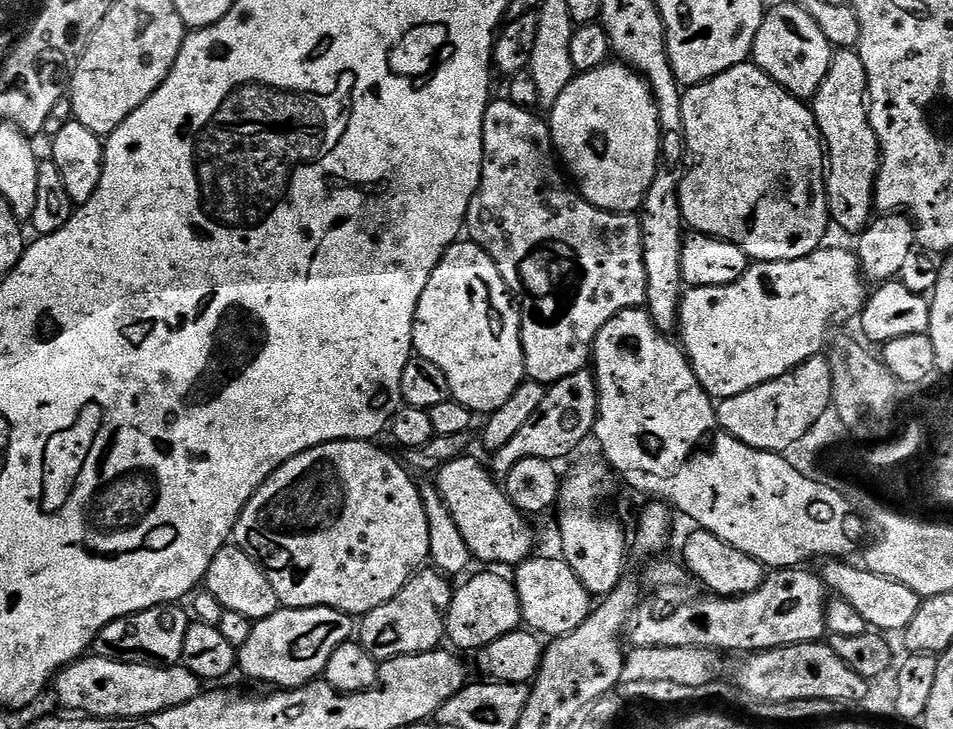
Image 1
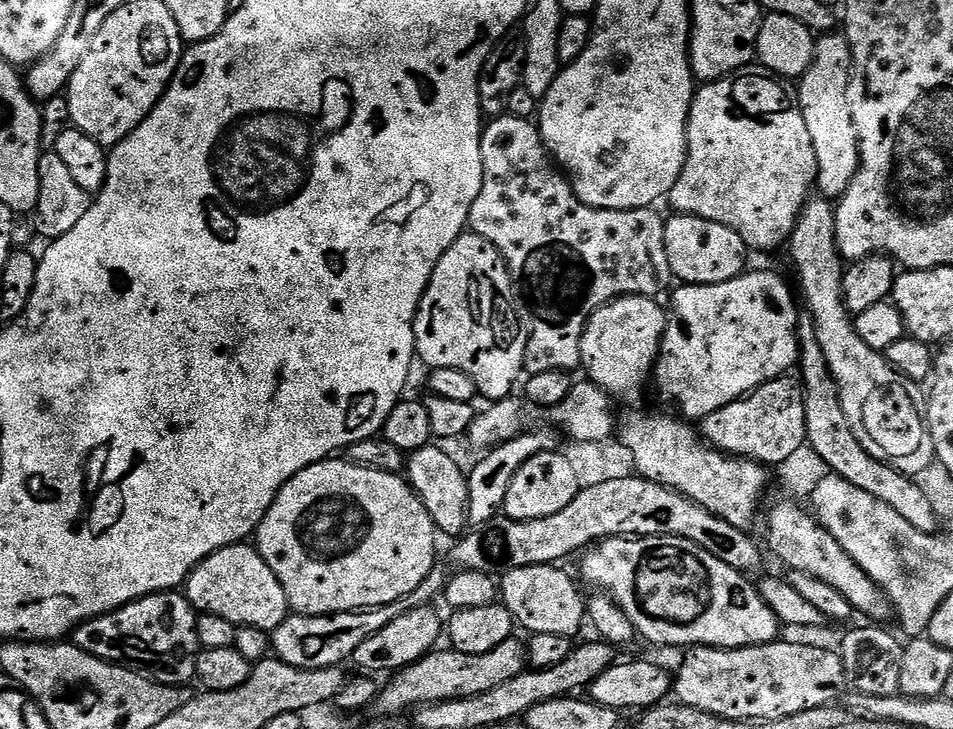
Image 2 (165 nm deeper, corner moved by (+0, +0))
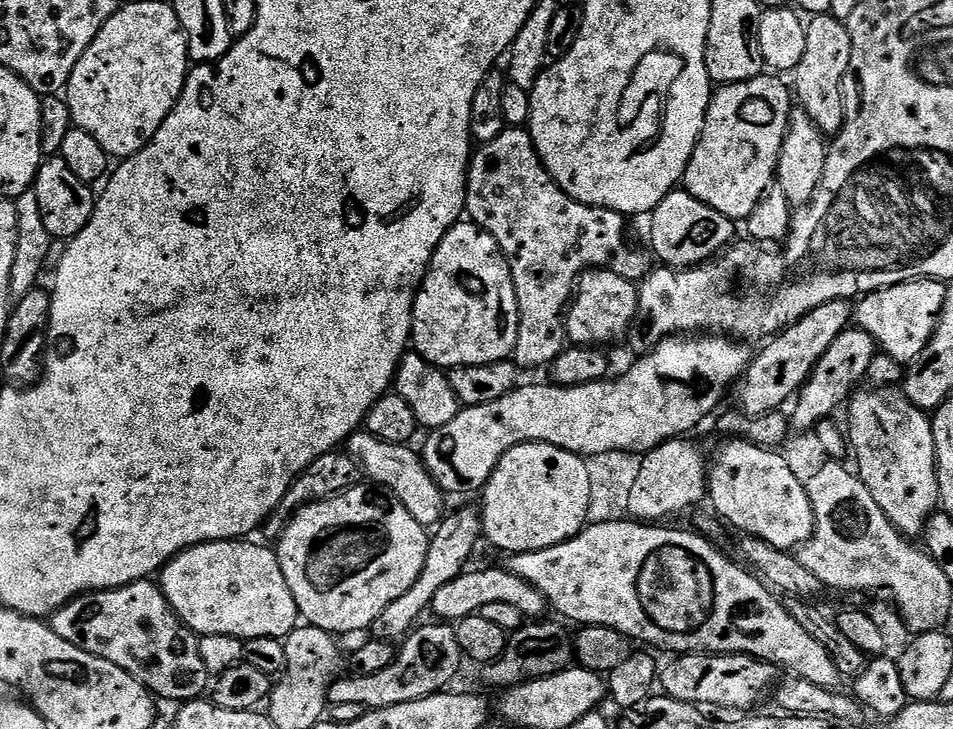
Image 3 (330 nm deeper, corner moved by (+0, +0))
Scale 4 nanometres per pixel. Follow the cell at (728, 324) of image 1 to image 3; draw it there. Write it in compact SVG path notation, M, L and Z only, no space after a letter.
M696 334L685 338L669 336L640 360L629 372L617 380L605 378L586 386L563 388L551 382L545 384L521 383L506 398L486 402L486 406L461 407L458 415L446 426L427 433L428 441L422 447L422 459L436 485L446 494L452 492L479 493L492 477L498 462L519 444L549 444L558 446L575 456L597 456L606 452L651 452L667 440L684 438L695 424L700 424L720 404L724 391L739 381L752 363L753 349L747 343L723 334Z

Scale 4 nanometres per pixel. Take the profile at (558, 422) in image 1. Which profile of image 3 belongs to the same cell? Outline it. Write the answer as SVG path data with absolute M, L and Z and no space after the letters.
M473 506L473 508L460 508L457 512L451 512L449 511L440 523L435 525L428 542L422 574L418 574L414 586L410 586L410 590L406 590L406 594L402 594L402 598L390 602L390 606L386 606L386 610L382 610L382 614L378 614L378 618L374 618L370 632L375 639L389 642L403 641L408 633L417 627L416 619L423 612L427 613L431 609L434 594L438 594L438 590L442 590L442 586L446 586L451 580L458 578L460 573L469 567L468 559L471 558L476 543L481 543L482 540L480 509Z

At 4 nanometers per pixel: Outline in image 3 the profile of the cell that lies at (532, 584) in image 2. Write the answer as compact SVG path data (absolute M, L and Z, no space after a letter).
M507 567L480 568L477 572L472 571L461 572L458 578L454 578L449 584L442 586L442 590L438 590L438 594L434 594L430 609L431 615L436 615L433 617L444 622L455 622L467 616L477 615L481 608L492 602L504 602L514 606L515 609L521 611L524 618L540 618L543 617L540 616L543 612L549 611L548 600L542 594L542 590L538 590L530 582L518 578L518 574L509 572Z

